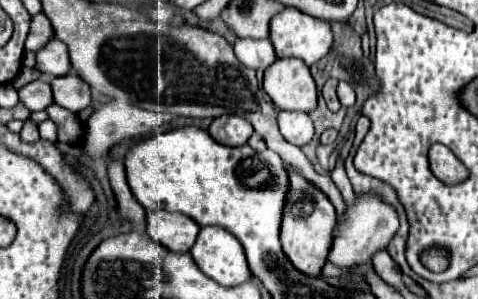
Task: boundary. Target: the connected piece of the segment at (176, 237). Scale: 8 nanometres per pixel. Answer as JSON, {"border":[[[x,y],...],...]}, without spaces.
{"border":[[[150,211],[148,213],[148,233],[150,237],[168,247],[174,253],[190,251],[198,237],[200,225],[194,223],[188,215],[168,213],[168,211]]]}

